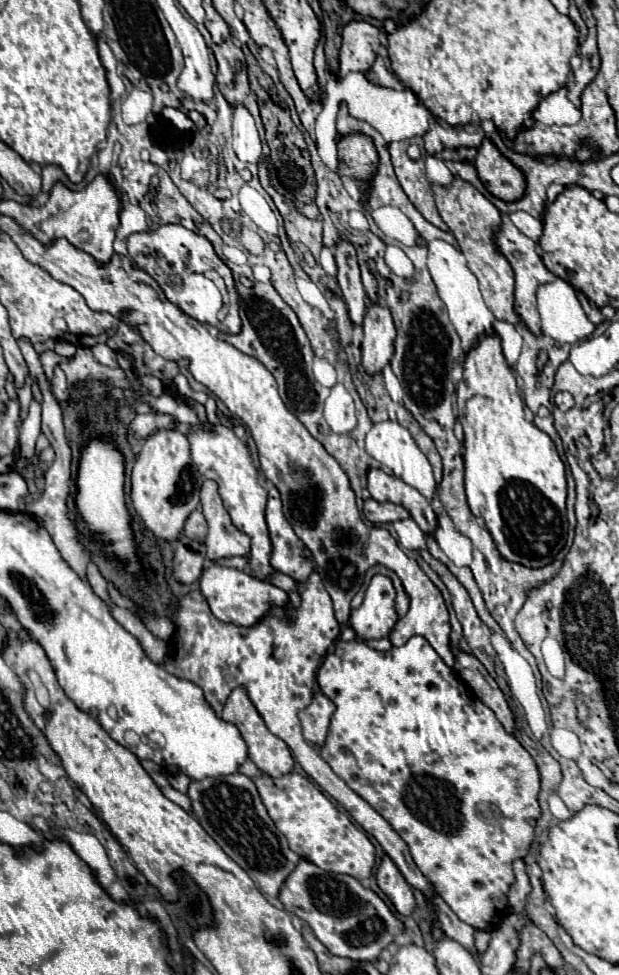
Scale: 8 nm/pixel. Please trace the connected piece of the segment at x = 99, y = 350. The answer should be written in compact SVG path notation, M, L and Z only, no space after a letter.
M96 344L91 347L94 358L101 364L109 367L117 367L115 352L106 344Z

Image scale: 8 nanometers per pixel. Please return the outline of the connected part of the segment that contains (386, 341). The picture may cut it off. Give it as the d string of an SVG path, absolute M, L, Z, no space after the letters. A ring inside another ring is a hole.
M370 302L364 316L364 340L362 340L362 366L368 374L380 372L394 354L396 328L392 314L386 306Z

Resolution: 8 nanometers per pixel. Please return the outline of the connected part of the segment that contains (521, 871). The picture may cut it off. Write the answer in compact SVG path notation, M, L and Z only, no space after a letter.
M516 860L516 862L514 862L514 874L516 874L516 882L510 886L508 900L510 900L512 910L522 912L524 906L526 906L526 898L528 898L528 894L530 894L530 890L532 890L530 878L528 878L528 874L526 874L526 864L524 864L524 860Z

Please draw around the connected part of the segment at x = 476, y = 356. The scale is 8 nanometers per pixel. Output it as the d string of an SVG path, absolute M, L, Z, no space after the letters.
M498 334L482 336L466 354L462 368L464 376L456 388L456 402L458 420L464 426L464 486L470 510L474 516L480 516L486 522L498 552L506 560L532 568L546 566L566 544L568 534L564 464L550 436L526 420L514 370L502 354Z

